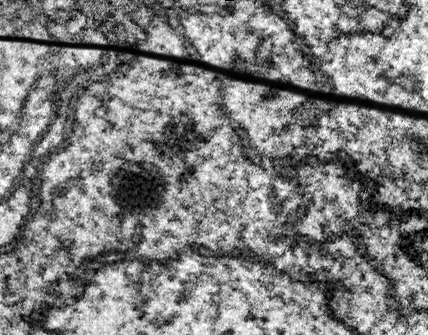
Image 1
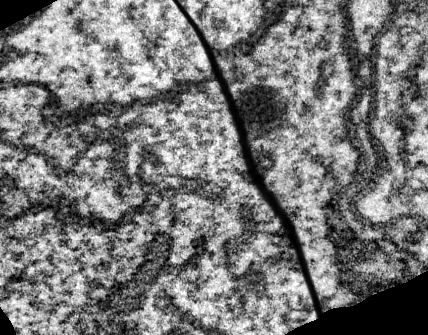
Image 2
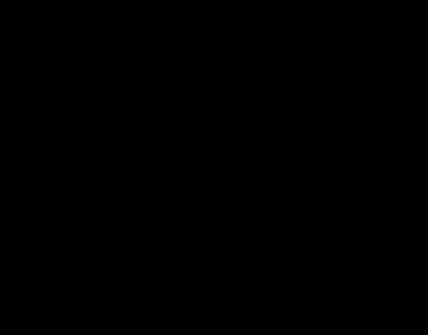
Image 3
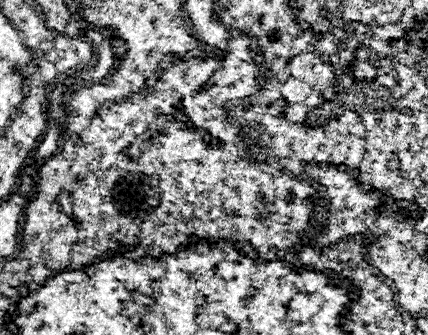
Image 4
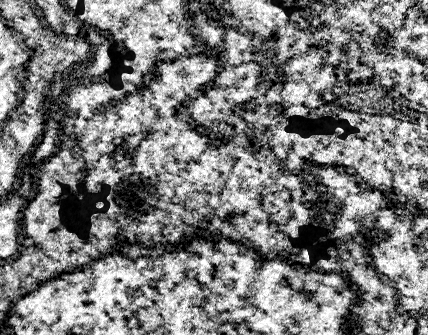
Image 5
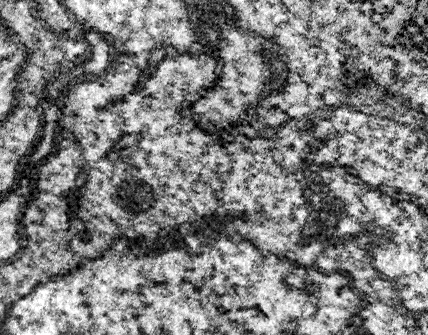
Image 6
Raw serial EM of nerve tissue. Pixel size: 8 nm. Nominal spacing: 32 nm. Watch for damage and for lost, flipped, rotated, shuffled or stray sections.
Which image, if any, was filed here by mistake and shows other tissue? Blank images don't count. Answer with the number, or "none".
none

